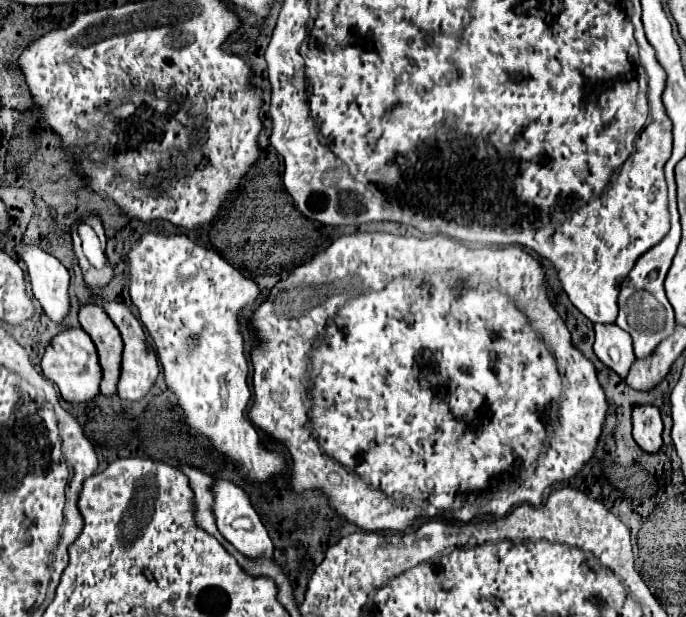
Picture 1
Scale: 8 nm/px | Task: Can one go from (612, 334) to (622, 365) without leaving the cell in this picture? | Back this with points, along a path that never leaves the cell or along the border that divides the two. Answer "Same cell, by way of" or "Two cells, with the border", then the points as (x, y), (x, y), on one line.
Same cell, by way of (622, 349)

